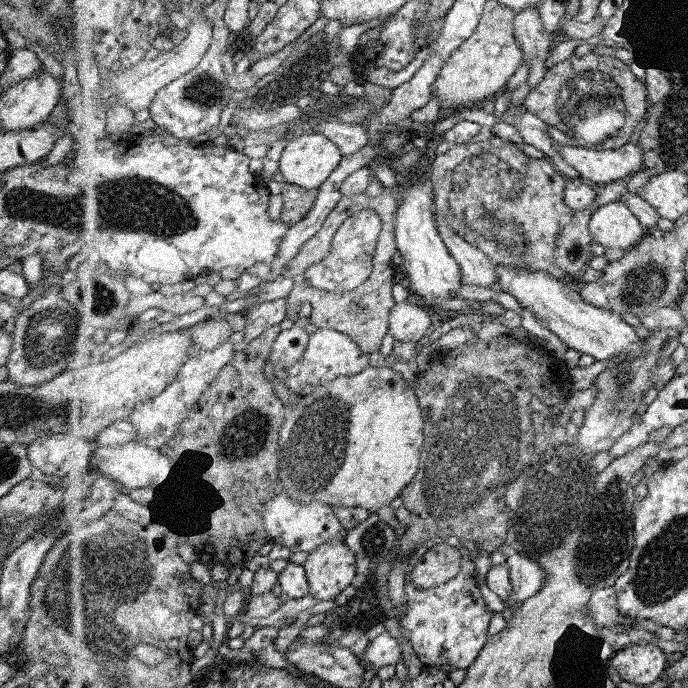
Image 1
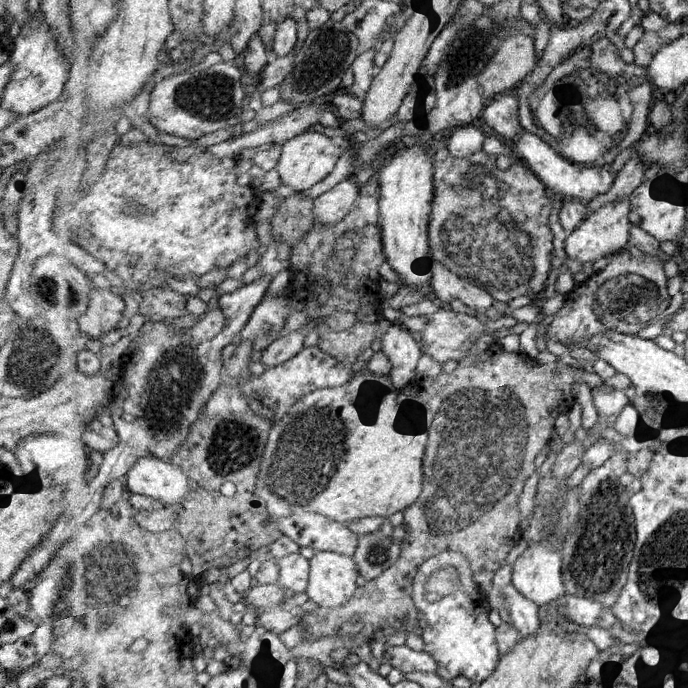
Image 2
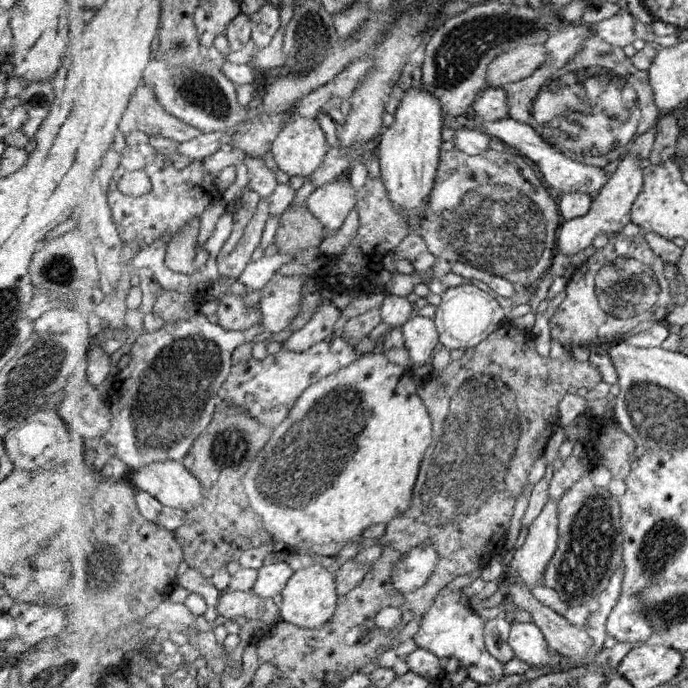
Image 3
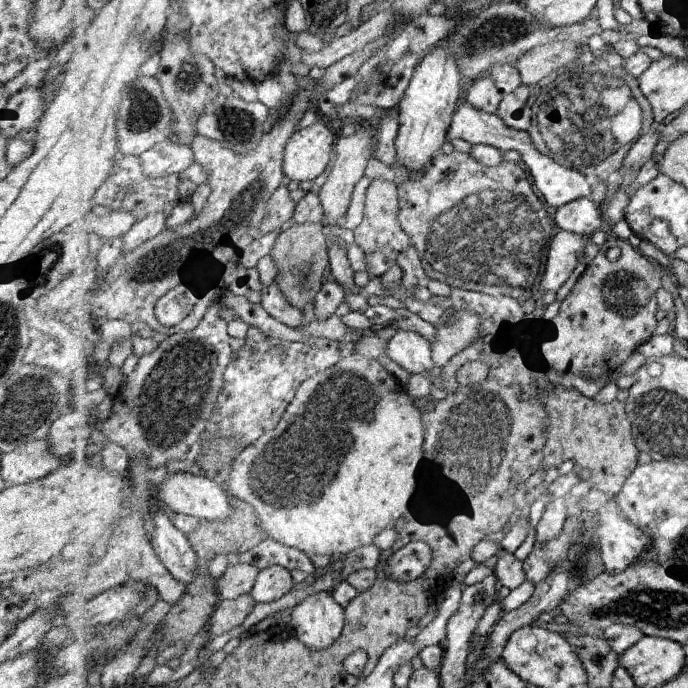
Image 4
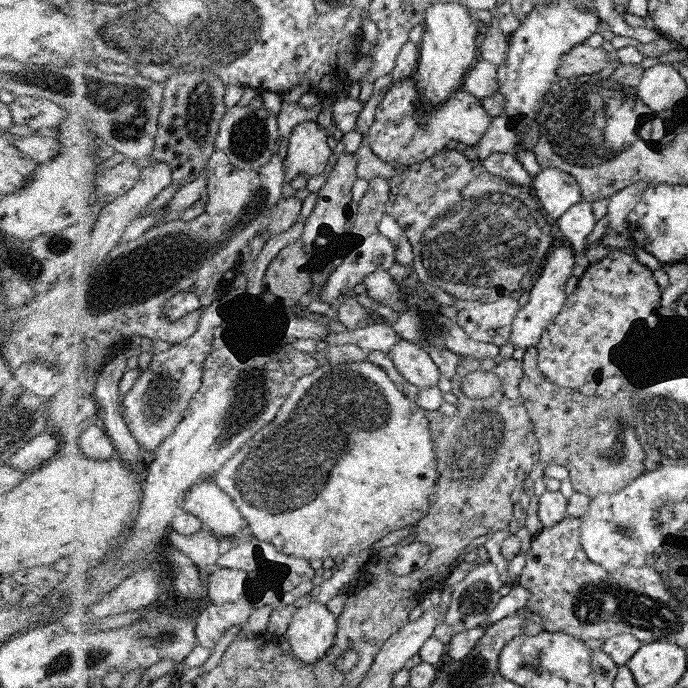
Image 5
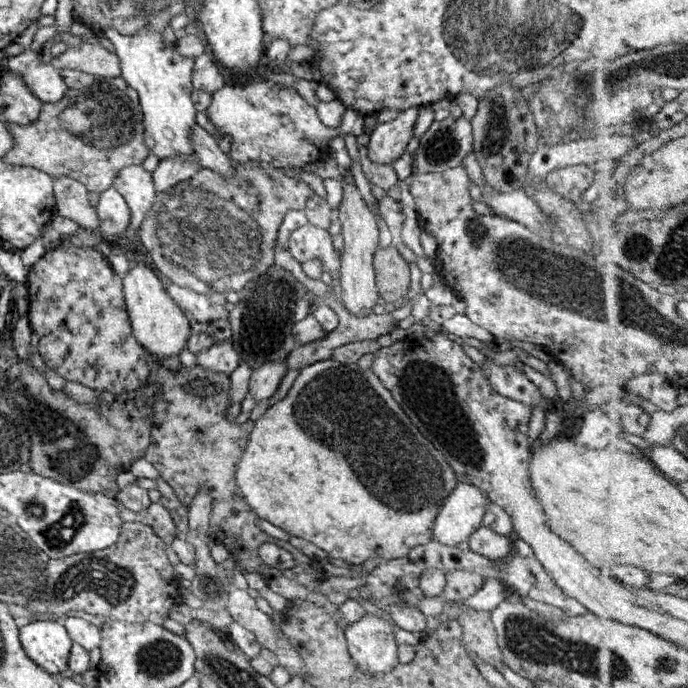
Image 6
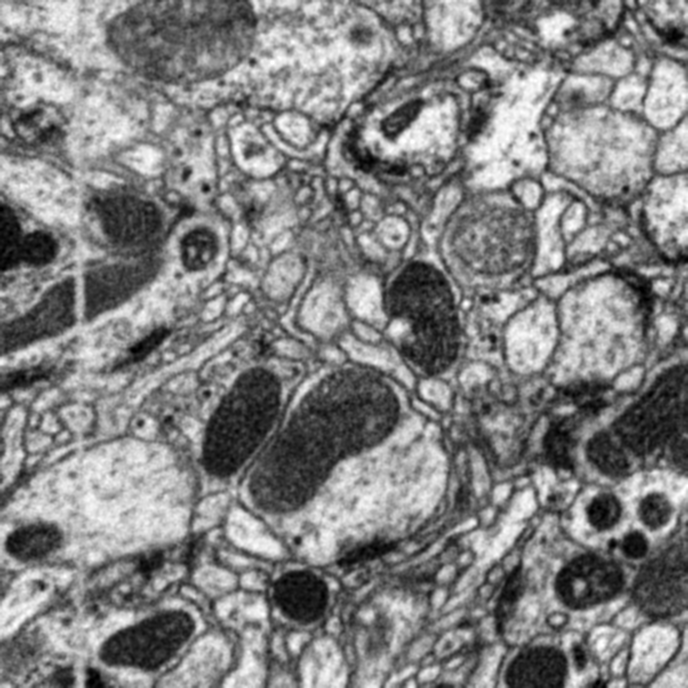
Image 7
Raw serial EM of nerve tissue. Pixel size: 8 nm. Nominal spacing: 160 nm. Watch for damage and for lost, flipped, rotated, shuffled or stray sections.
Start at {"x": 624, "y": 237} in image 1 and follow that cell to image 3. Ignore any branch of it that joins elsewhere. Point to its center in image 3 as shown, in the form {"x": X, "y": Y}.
{"x": 611, "y": 211}

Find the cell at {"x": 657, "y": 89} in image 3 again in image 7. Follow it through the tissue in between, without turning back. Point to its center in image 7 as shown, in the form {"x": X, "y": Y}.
{"x": 630, "y": 93}

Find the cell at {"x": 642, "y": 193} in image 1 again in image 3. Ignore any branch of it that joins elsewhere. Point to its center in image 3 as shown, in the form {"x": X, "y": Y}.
{"x": 666, "y": 205}

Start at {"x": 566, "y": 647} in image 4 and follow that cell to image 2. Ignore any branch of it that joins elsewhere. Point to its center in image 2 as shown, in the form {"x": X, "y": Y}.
{"x": 526, "y": 617}

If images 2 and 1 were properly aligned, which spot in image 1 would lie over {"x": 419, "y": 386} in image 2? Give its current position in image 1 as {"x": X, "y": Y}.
{"x": 428, "y": 370}

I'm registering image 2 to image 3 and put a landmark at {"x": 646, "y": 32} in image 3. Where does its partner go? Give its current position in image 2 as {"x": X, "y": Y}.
{"x": 637, "y": 32}

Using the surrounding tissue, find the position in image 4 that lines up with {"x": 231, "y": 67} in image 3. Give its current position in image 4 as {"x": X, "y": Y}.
{"x": 238, "y": 74}

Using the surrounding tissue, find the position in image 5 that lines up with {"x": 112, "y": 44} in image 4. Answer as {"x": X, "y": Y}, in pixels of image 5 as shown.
{"x": 112, "y": 45}

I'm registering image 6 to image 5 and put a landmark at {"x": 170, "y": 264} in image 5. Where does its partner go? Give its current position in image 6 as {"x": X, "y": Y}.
{"x": 509, "y": 264}

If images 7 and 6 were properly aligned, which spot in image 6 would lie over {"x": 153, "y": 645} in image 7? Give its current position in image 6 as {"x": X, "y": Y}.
{"x": 535, "y": 648}

